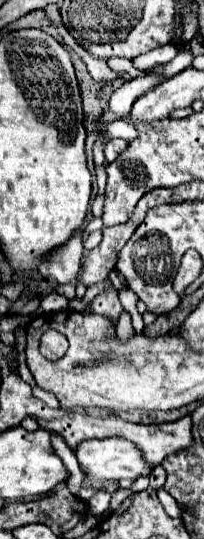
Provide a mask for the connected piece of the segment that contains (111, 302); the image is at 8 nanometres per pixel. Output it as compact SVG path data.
M115 288L99 294L99 296L91 302L91 308L93 308L95 314L101 314L101 316L109 318L111 324L113 324L113 328L117 326L117 320L119 320L121 312L123 312L123 306L121 306L121 302L119 302L119 298L117 298L117 290L115 290Z

